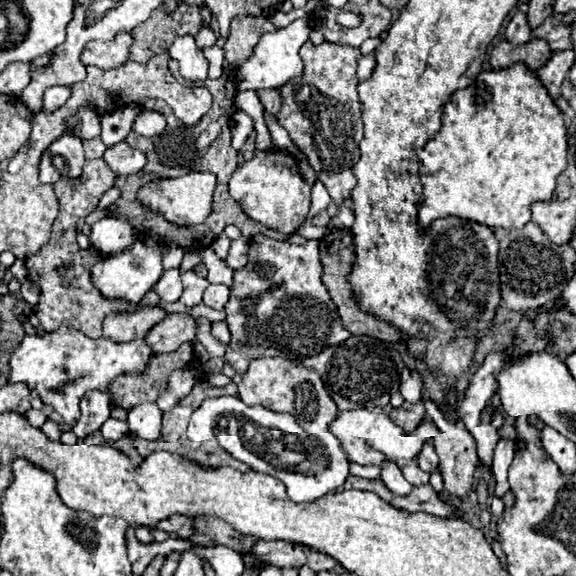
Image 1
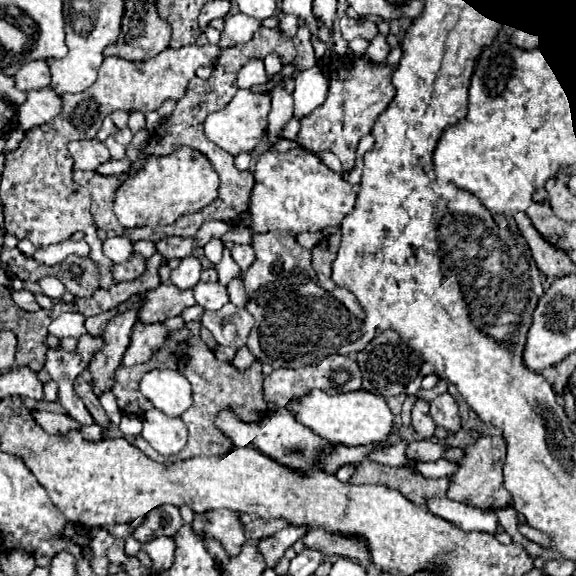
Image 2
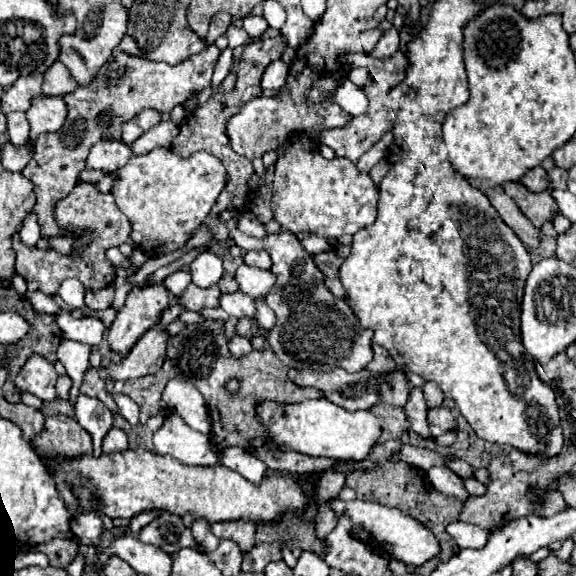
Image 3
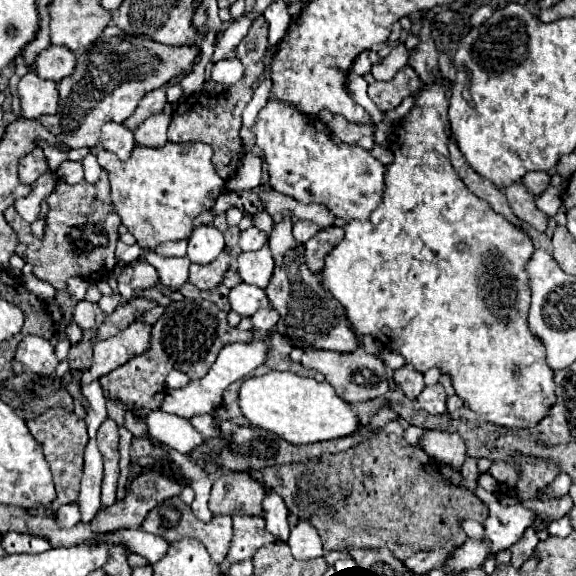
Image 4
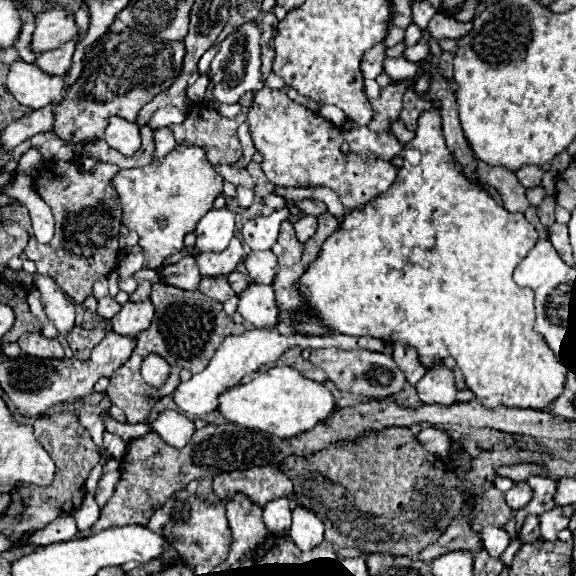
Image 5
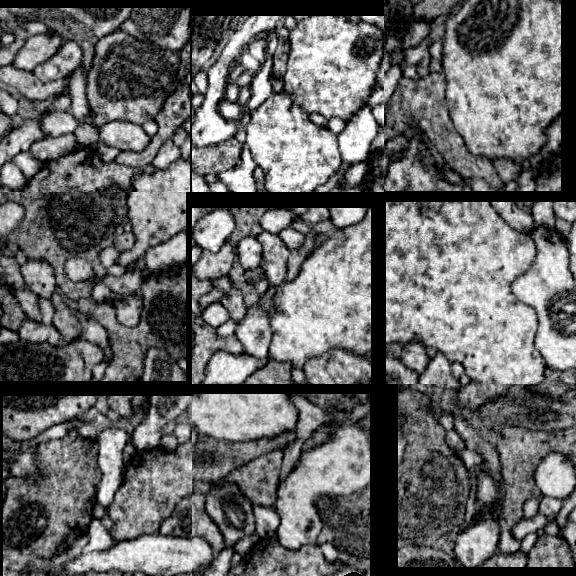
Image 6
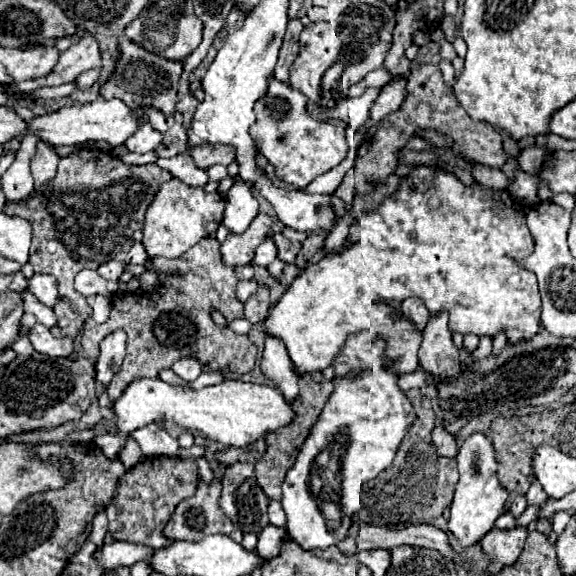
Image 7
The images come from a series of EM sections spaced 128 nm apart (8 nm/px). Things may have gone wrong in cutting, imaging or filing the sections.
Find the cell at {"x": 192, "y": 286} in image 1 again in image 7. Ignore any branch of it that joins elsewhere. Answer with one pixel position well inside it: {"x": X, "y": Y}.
{"x": 276, "y": 367}

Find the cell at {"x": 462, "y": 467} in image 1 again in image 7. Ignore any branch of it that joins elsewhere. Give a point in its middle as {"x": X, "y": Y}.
{"x": 439, "y": 356}

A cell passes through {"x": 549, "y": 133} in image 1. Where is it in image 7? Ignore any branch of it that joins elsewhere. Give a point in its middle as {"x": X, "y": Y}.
{"x": 533, "y": 36}

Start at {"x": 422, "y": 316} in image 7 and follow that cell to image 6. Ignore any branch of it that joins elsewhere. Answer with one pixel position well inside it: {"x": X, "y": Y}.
{"x": 414, "y": 358}

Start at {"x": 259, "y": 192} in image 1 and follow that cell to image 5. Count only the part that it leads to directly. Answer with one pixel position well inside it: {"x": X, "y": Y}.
{"x": 300, "y": 149}

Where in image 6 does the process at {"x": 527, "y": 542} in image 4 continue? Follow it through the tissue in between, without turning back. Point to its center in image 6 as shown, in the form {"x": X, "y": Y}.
{"x": 548, "y": 508}

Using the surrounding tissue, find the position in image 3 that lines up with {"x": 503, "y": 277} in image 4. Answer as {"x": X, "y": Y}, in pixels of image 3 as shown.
{"x": 496, "y": 264}

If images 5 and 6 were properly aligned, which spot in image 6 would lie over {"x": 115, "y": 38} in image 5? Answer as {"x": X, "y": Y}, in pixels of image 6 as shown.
{"x": 112, "y": 46}

